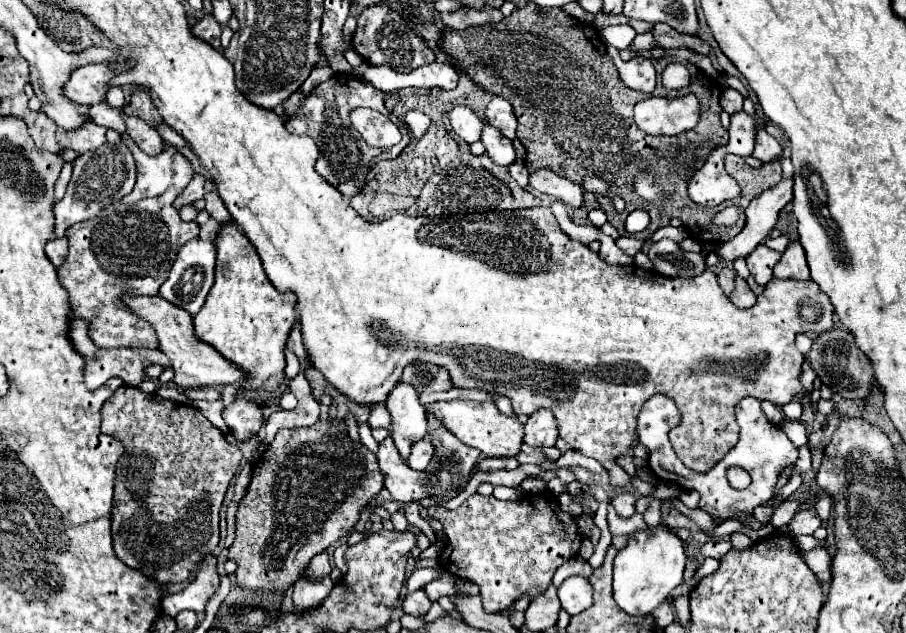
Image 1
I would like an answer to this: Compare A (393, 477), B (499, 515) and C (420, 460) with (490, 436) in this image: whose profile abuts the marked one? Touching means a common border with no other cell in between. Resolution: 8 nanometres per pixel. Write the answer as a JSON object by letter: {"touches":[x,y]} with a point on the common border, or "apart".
{"A":{"touches":[459,439]},"B":"apart","C":"apart"}

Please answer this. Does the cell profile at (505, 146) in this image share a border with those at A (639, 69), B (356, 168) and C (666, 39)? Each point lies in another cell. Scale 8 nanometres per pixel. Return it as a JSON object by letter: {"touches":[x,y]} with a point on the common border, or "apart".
{"A":"apart","B":"apart","C":"apart"}

